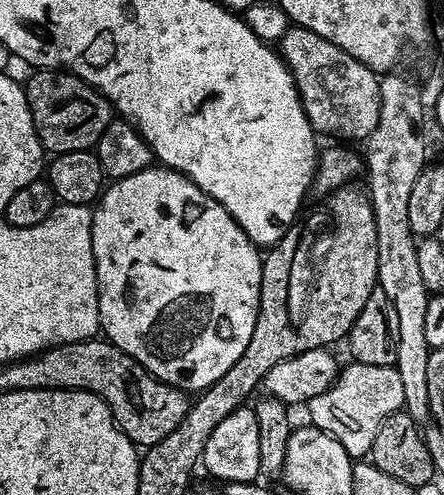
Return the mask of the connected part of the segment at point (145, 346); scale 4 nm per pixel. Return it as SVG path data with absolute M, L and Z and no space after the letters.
M151 165L140 173L132 173L132 177L115 179L103 190L96 206L93 208L94 224L92 225L92 253L98 278L98 322L100 331L109 342L115 343L121 351L128 353L149 375L154 375L161 383L179 387L187 393L207 391L236 361L240 361L240 353L248 349L248 341L252 341L252 329L256 329L256 317L260 305L260 281L262 280L263 252L240 229L240 225L208 193L204 193L188 177L170 167Z

